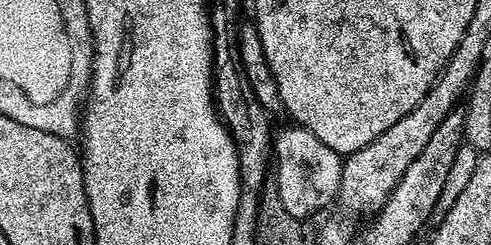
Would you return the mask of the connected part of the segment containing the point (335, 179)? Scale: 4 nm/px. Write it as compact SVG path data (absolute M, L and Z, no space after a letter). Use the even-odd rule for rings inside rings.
M288 125L274 134L273 167L277 171L275 195L286 211L299 220L329 206L341 190L342 156L335 153L305 127Z

